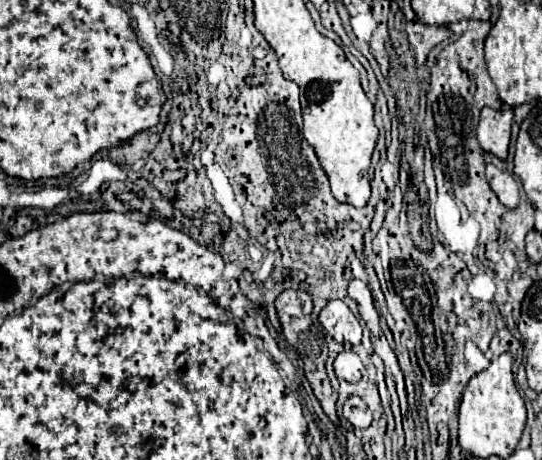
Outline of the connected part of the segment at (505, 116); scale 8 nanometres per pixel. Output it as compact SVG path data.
M483 107L479 127L477 127L477 139L483 151L493 153L499 159L507 159L509 149L509 137L511 137L511 123L513 123L513 111L511 109L491 109Z

